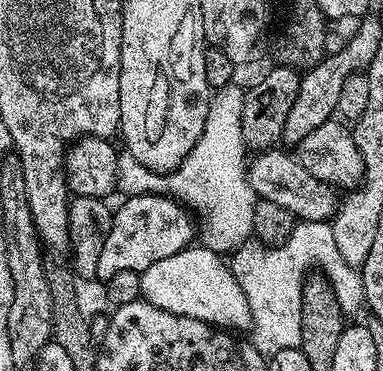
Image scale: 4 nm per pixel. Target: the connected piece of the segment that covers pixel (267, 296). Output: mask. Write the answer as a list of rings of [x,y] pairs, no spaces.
[[[321,220],[296,223],[295,229],[282,244],[268,246],[254,238],[246,240],[237,251],[230,253],[229,267],[249,302],[251,328],[255,332],[253,343],[264,354],[299,347],[303,309],[301,281],[312,270],[318,270],[330,282],[339,308],[345,314],[351,314],[358,304],[364,303],[362,271],[349,266],[349,262],[341,258],[337,242],[333,242],[330,223]]]

